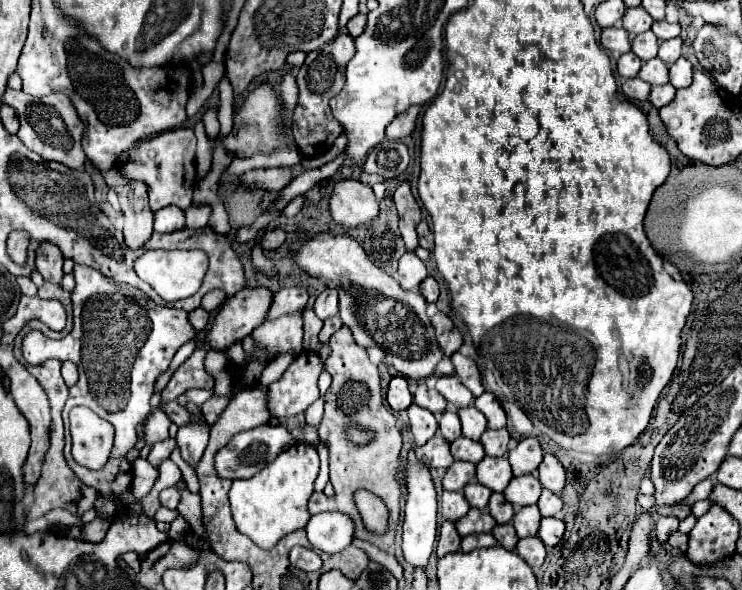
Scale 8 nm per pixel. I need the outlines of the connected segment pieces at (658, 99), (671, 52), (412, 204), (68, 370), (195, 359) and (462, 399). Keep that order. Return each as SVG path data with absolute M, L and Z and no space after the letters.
M665 84L665 86L653 86L651 88L651 96L649 100L653 102L655 108L663 108L665 104L669 104L673 98L675 98L675 88L671 84Z
M671 38L671 40L661 42L659 58L661 58L665 64L671 66L679 56L681 56L681 38Z
M403 182L395 190L393 202L395 202L397 212L399 212L399 230L401 230L401 236L405 240L405 246L407 246L407 250L415 250L419 246L415 226L421 220L421 208L419 208L419 204L415 202L415 198L411 194L409 182Z
M63 362L61 374L63 374L67 386L73 386L73 384L77 382L77 366L75 366L75 364L71 364L71 362Z
M199 346L191 358L187 358L171 376L169 384L165 386L161 400L175 400L179 394L183 394L189 388L213 388L213 378L205 372L203 358L205 358L205 348Z
M443 376L437 378L437 386L435 386L449 404L453 404L455 408L465 408L473 404L473 394L461 384L461 380L457 376Z

